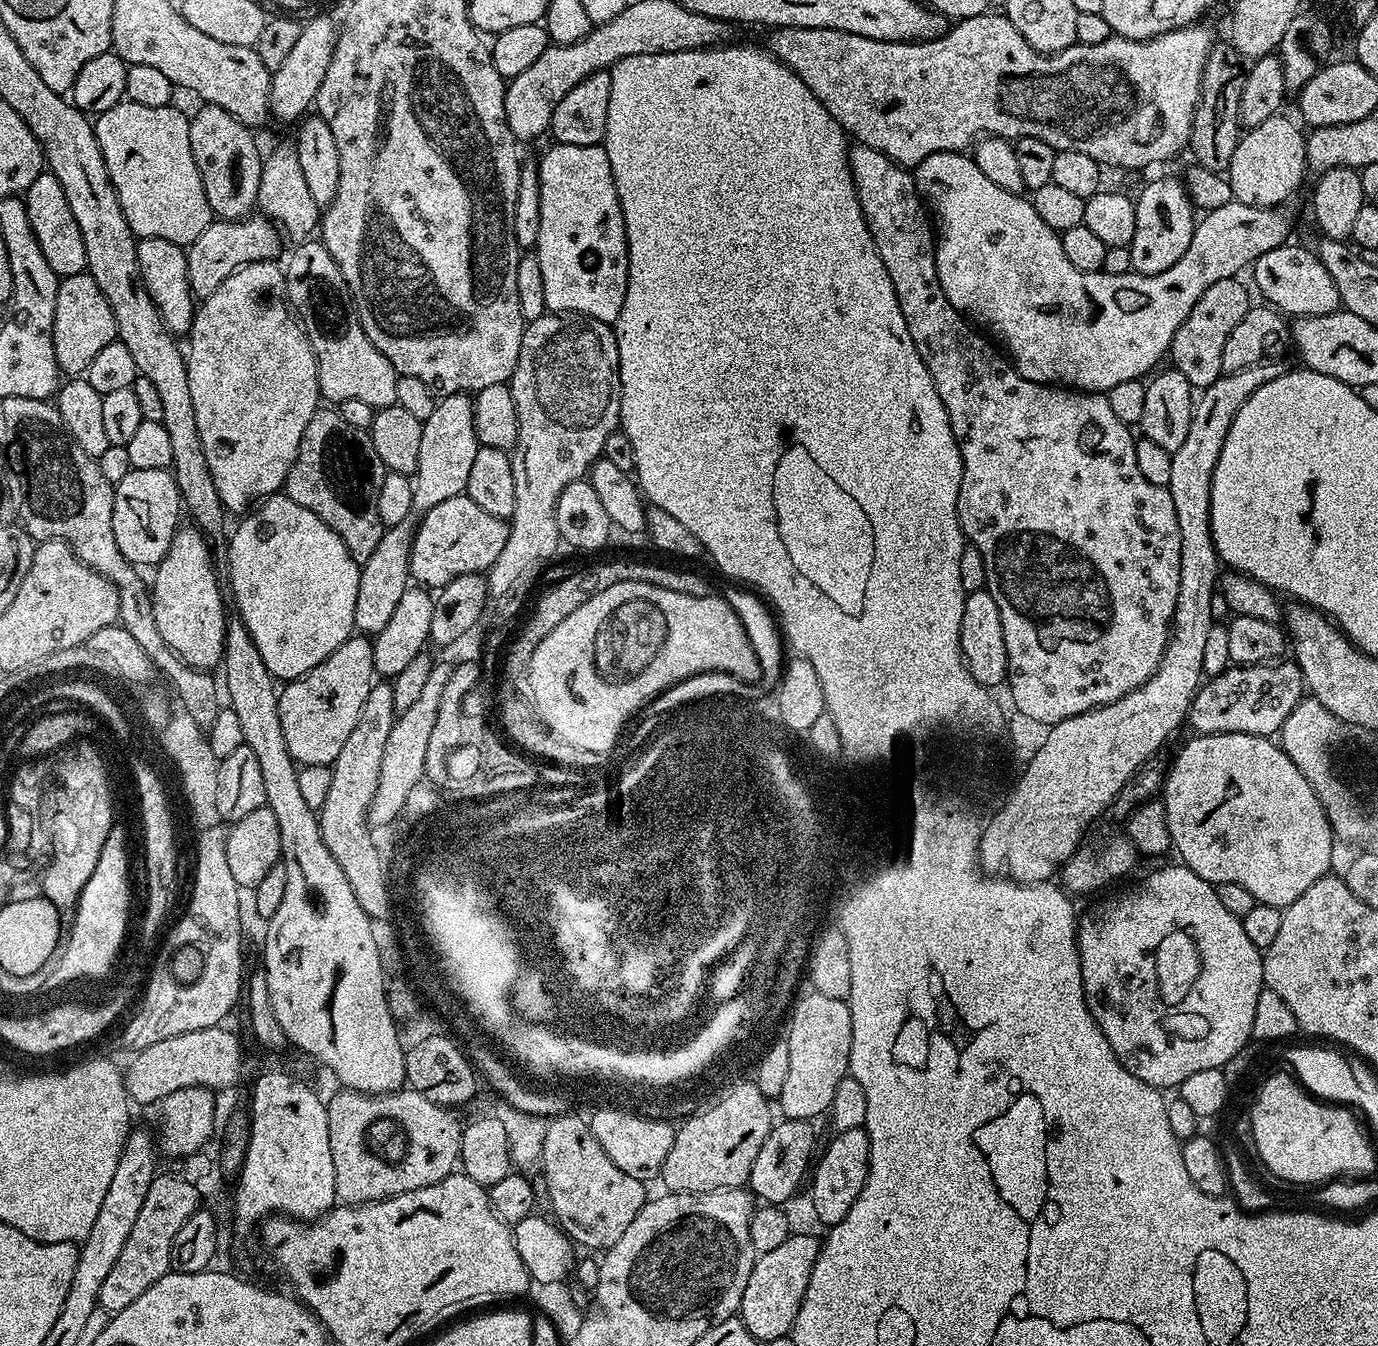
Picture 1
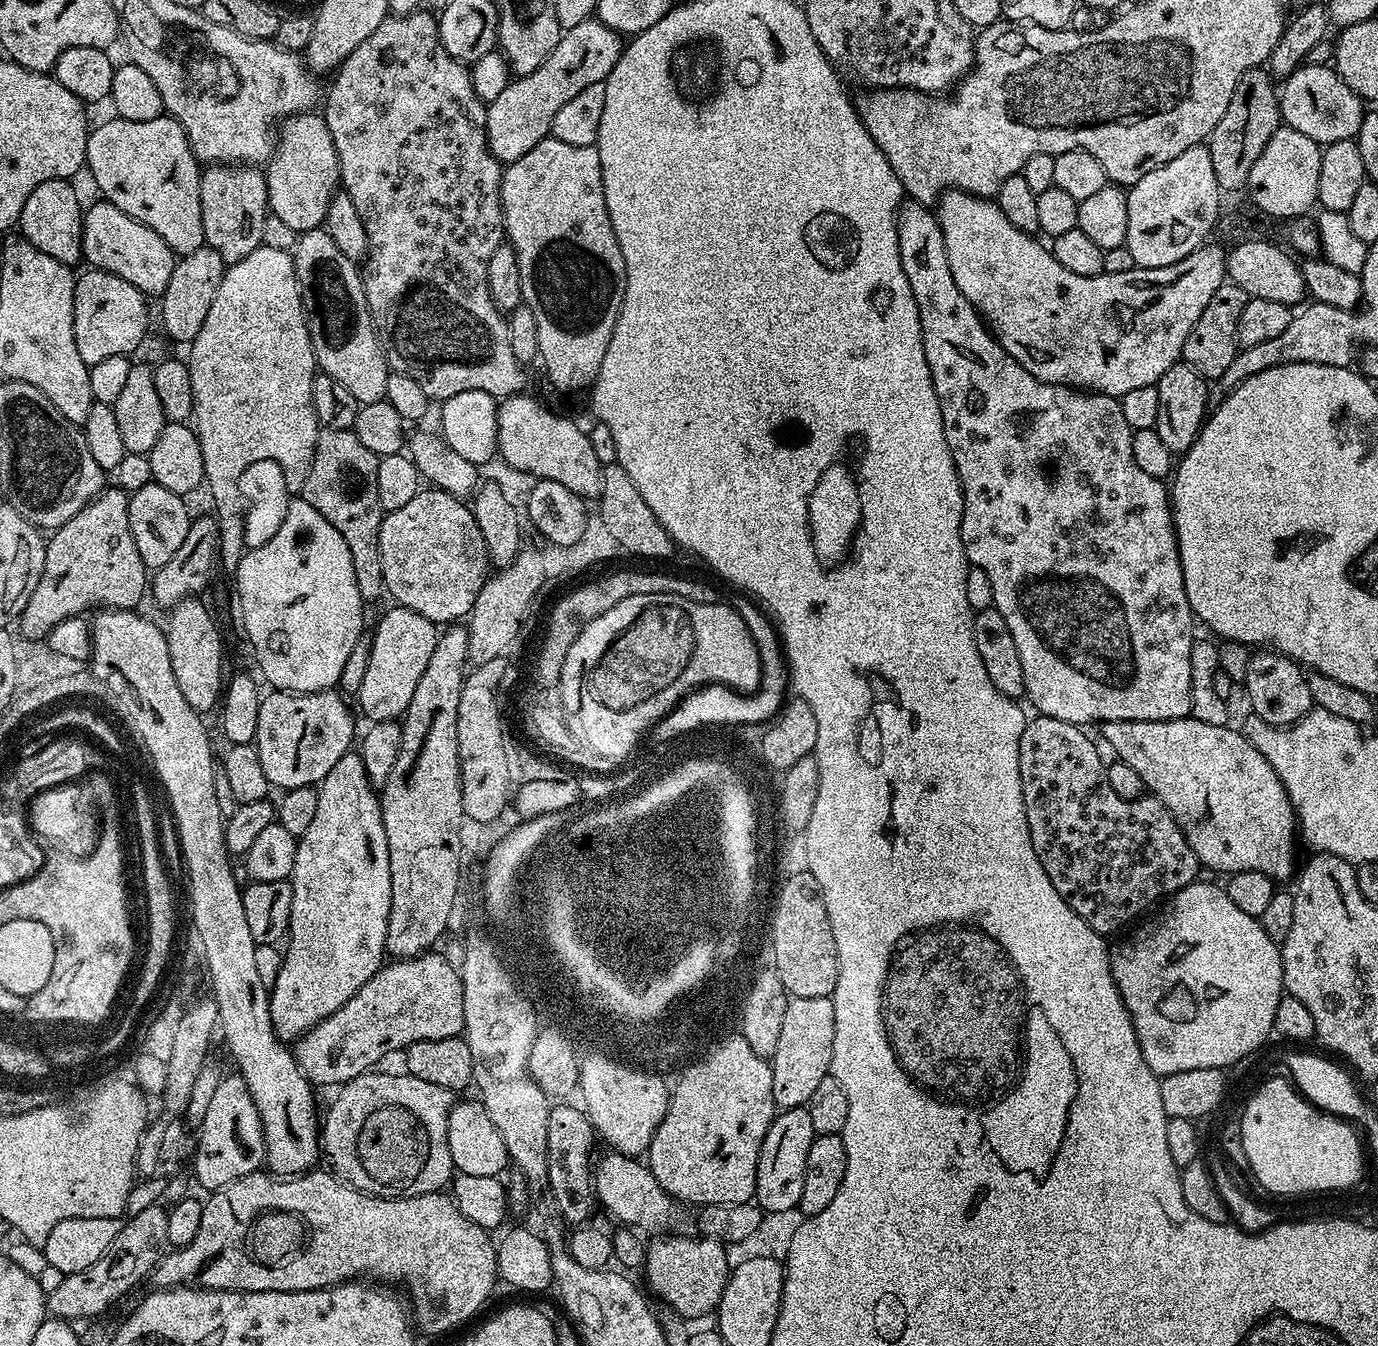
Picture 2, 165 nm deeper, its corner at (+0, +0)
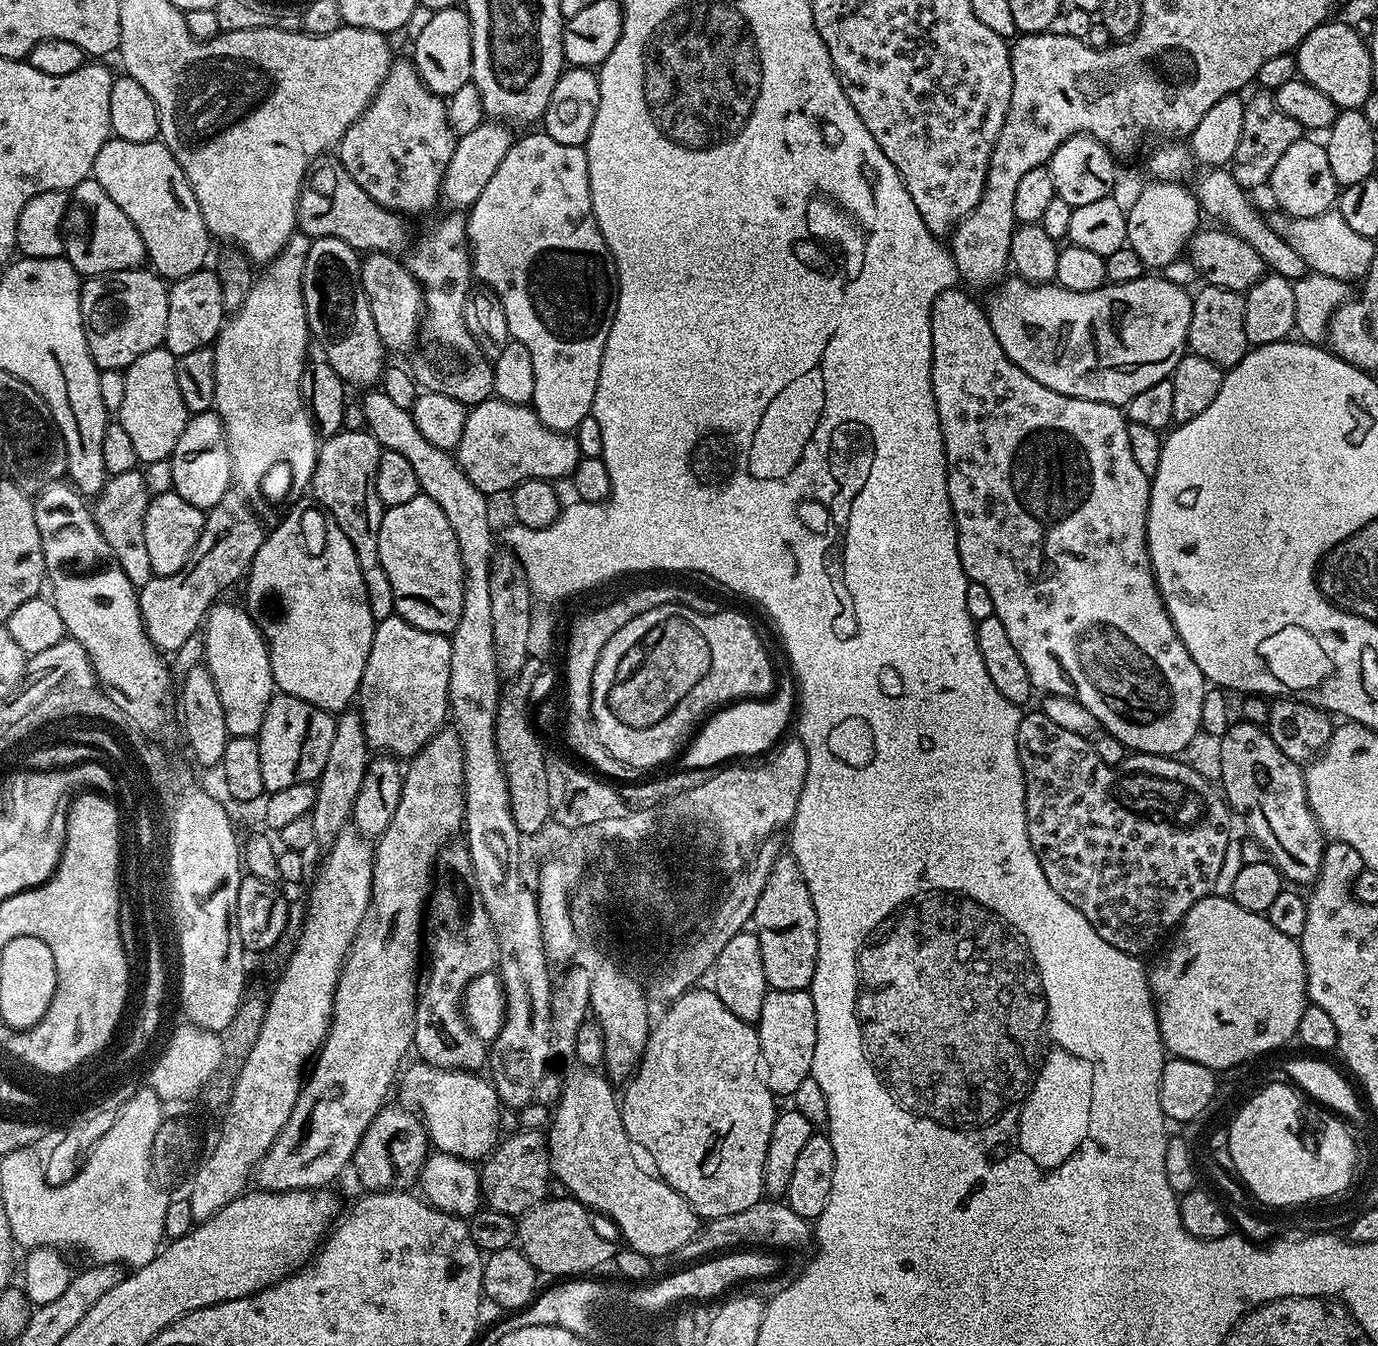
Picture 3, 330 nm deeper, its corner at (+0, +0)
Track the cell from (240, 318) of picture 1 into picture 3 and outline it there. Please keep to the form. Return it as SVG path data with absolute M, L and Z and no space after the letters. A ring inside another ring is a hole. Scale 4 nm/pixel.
M297 230L292 233L291 238L288 239L286 246L279 255L269 261L267 266L261 271L263 272L261 276L259 273L259 276L253 281L252 288L246 296L246 301L225 321L212 346L212 353L214 354L214 382L216 383L214 386L214 411L224 424L224 433L230 446L233 481L237 485L248 486L248 476L256 476L256 472L260 472L260 468L268 468L268 464L272 464L272 460L288 460L288 464L292 464L292 468L296 468L296 498L303 497L309 491L318 451L316 427L312 425L312 417L308 415L308 408L304 404L304 399L300 393L300 379L304 373L306 361L309 359L309 357L307 358L307 348L308 340L310 344L310 333L308 330L308 316L305 314L303 276L306 256L309 253L312 241L313 239L302 231Z

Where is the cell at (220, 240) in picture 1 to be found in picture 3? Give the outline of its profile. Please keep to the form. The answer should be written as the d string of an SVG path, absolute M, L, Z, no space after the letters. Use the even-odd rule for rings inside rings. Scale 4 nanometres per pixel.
M201 270L184 276L168 289L168 313L163 347L169 348L177 358L190 354L190 350L209 347L226 321L220 277L215 271L208 271Z

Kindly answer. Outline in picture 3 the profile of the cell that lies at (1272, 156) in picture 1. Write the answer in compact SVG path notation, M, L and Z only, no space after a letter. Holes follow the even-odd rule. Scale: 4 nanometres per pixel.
M1308 138L1294 142L1294 146L1288 147L1286 154L1278 158L1267 187L1272 188L1276 208L1286 216L1298 219L1312 218L1314 215L1330 211L1338 200L1338 185L1334 178L1334 170L1330 170L1330 158L1326 154L1324 144Z

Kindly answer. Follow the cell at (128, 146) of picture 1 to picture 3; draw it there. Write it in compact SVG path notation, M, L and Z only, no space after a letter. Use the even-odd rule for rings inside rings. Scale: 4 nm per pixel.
M110 138L94 158L92 176L118 202L122 214L134 222L144 243L144 254L157 276L168 282L201 271L208 260L210 233L202 218L198 198L190 190L182 166L159 139L126 142Z

